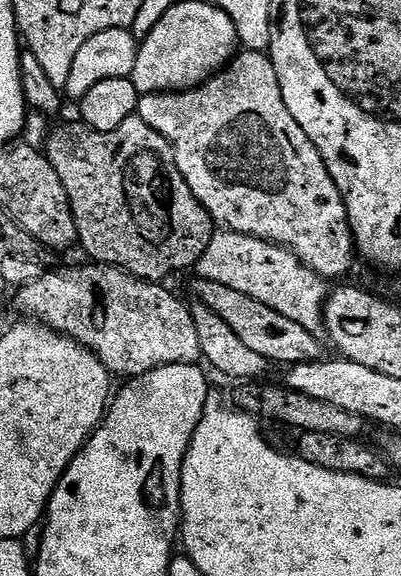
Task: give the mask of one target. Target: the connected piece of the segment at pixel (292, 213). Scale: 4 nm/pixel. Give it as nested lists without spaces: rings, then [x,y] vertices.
[[[244,50],[237,53],[218,74],[208,79],[203,85],[197,86],[196,89],[186,90],[183,93],[145,94],[140,99],[138,117],[146,120],[146,124],[150,124],[150,128],[154,128],[154,132],[166,136],[172,143],[178,172],[182,172],[186,184],[190,184],[190,192],[202,203],[206,212],[210,212],[213,223],[217,227],[232,230],[235,234],[249,234],[258,240],[275,242],[277,246],[283,246],[291,250],[293,254],[297,254],[315,274],[321,274],[325,280],[340,278],[343,274],[351,272],[352,261],[357,261],[358,251],[356,242],[352,239],[352,229],[348,223],[344,197],[338,184],[334,184],[318,148],[314,148],[310,136],[306,136],[306,132],[302,132],[298,120],[294,120],[294,116],[290,116],[290,112],[286,108],[286,100],[282,100],[278,72],[274,72],[274,64],[267,53],[259,50]]]

